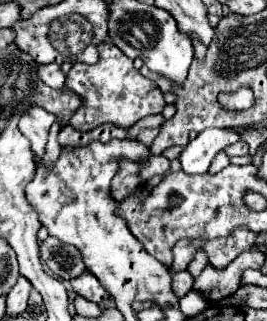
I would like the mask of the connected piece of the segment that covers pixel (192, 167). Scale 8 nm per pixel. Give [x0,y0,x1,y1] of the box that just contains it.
[180,129,240,175]

